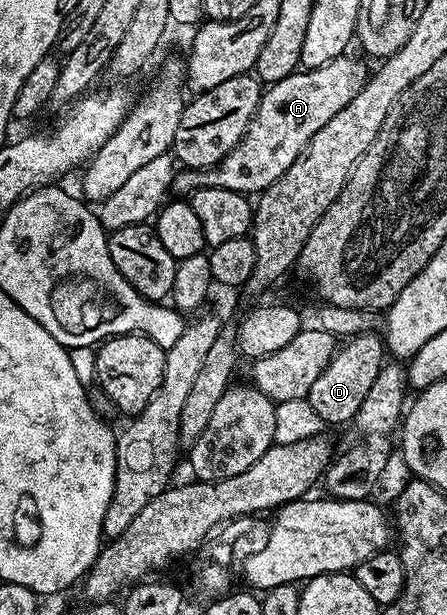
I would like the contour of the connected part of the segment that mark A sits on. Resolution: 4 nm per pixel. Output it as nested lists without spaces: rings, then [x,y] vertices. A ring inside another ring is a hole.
[[[341,56],[330,64],[322,64],[313,70],[297,69],[295,74],[271,83],[261,93],[260,103],[246,128],[244,138],[229,152],[217,166],[208,170],[181,169],[173,177],[172,187],[180,196],[191,195],[202,186],[226,188],[249,196],[269,190],[274,183],[298,160],[298,156],[310,144],[314,132],[325,124],[366,85],[370,77],[370,66],[363,57]]]

